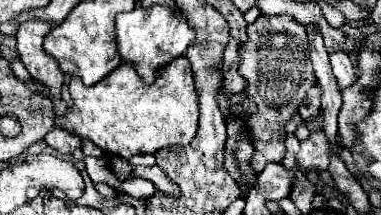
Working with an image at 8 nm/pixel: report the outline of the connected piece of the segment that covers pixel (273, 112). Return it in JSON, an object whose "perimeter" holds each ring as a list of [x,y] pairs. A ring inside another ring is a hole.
{"perimeter":[[[258,16],[254,24],[248,26],[248,42],[244,46],[244,62],[240,64],[240,74],[244,74],[248,88],[246,92],[258,106],[258,114],[241,115],[235,120],[227,120],[227,141],[224,153],[224,168],[239,184],[243,198],[248,195],[250,187],[242,182],[242,176],[232,156],[236,142],[242,133],[252,132],[252,144],[256,146],[256,154],[252,158],[252,168],[256,174],[264,170],[268,162],[282,162],[284,158],[284,124],[298,114],[300,102],[304,102],[308,88],[316,84],[312,74],[312,62],[308,52],[308,36],[300,22],[292,16]]]}

